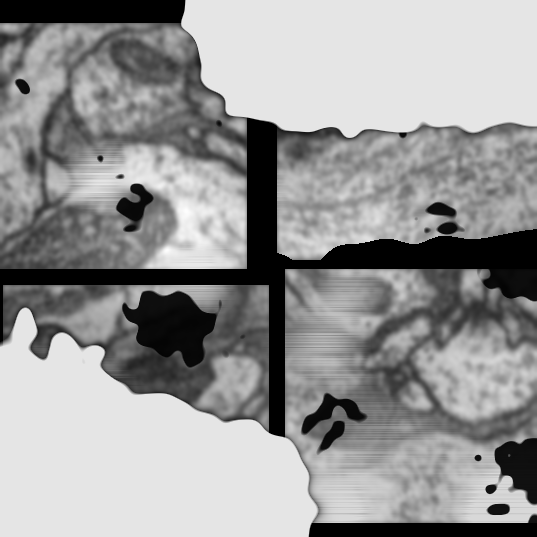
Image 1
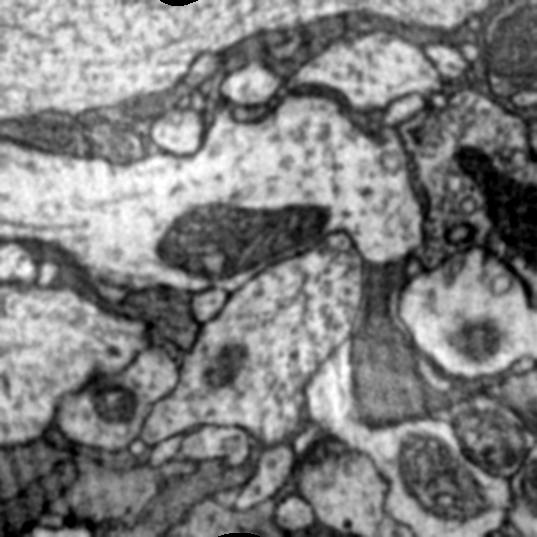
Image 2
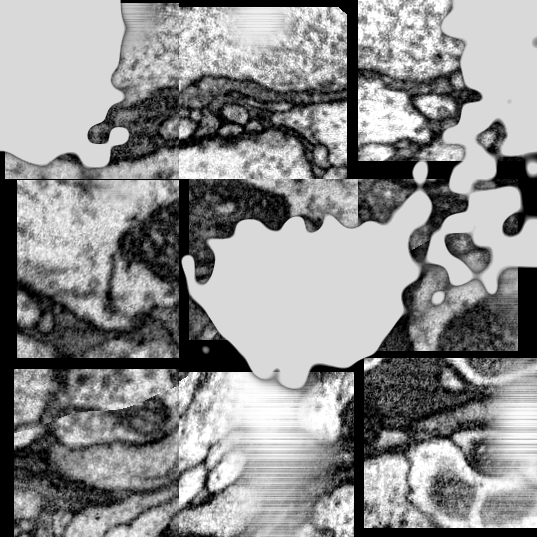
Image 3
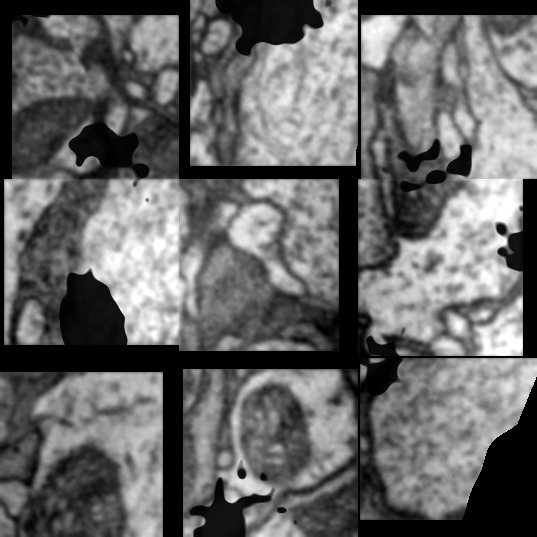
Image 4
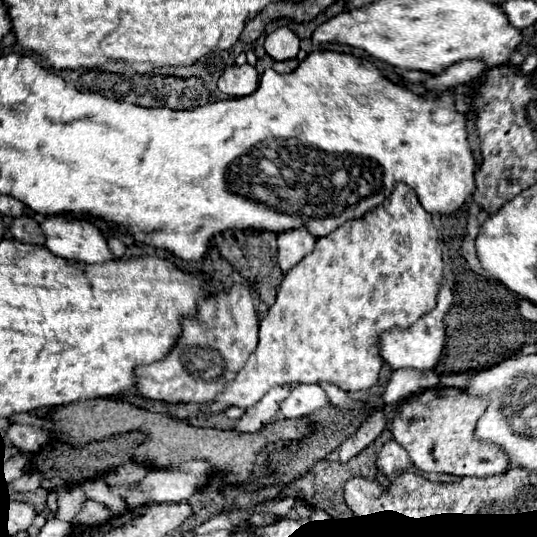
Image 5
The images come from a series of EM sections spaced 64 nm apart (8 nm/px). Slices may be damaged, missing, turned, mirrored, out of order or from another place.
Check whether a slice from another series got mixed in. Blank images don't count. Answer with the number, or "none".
none

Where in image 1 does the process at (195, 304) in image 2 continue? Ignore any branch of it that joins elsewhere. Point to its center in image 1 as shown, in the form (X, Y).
(56, 180)

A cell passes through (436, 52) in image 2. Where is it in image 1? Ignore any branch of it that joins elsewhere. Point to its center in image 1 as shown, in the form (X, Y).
(413, 395)

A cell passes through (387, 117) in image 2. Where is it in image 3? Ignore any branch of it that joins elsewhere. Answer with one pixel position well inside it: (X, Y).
(334, 177)

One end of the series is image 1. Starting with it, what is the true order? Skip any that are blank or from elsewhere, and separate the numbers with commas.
1, 3, 4, 5, 2

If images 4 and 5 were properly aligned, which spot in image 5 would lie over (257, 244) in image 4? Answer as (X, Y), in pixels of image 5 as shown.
(422, 332)

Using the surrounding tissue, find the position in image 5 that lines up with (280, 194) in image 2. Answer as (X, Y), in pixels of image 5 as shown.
(337, 137)

